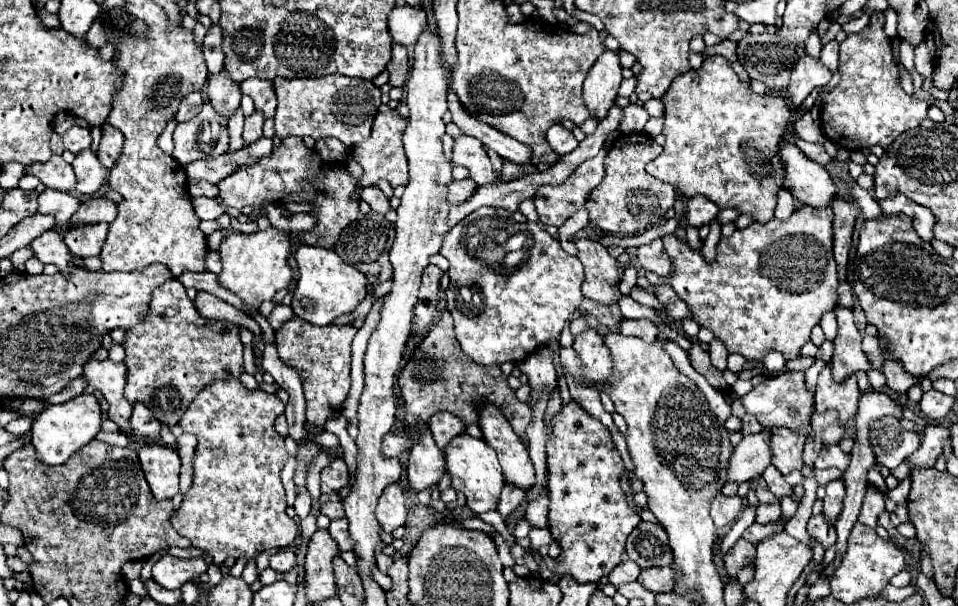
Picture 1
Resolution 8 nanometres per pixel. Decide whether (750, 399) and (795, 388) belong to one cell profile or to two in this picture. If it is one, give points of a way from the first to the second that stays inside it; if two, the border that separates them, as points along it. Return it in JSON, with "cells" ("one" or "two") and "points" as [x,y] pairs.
{"cells":"one","points":[[773,390]]}

